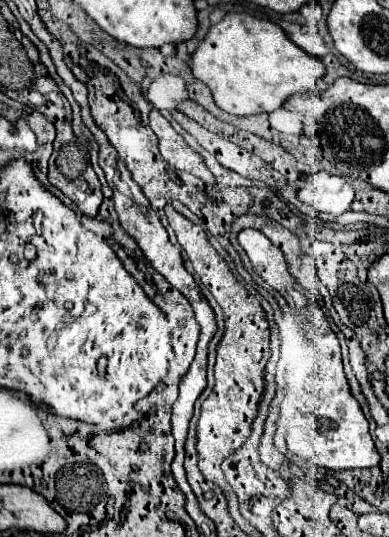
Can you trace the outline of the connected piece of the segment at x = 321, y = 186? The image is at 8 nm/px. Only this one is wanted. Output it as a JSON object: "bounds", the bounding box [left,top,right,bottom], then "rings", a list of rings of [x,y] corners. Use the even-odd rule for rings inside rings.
{"bounds":[297,172,353,216],"rings":[[[313,172],[305,178],[305,186],[297,192],[299,200],[311,204],[319,212],[327,212],[333,216],[341,216],[351,208],[353,188],[351,184],[327,172]]]}

